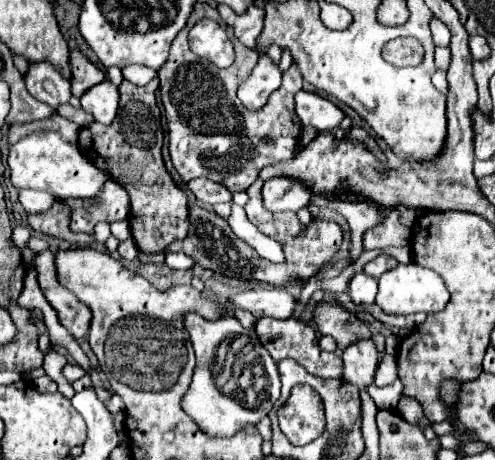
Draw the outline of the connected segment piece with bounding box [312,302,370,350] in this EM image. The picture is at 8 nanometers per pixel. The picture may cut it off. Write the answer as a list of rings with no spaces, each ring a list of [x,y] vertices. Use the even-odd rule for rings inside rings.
[[[320,302],[316,304],[314,312],[314,322],[320,334],[330,334],[340,350],[346,350],[350,344],[358,340],[368,340],[370,330],[364,320],[360,320],[356,314],[350,314],[338,304],[326,304]]]

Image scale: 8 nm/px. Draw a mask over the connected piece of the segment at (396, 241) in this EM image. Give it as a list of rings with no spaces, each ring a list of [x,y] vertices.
[[[392,210],[388,220],[364,232],[364,250],[378,250],[386,246],[408,246],[410,232],[400,224],[400,212]]]

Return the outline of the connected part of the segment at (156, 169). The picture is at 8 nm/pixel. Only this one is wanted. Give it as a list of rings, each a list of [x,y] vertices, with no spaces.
[[[158,78],[150,80],[146,86],[134,86],[132,82],[122,82],[120,84],[120,110],[116,120],[110,126],[104,124],[90,124],[80,130],[78,146],[88,156],[98,168],[110,174],[112,180],[116,180],[128,194],[130,194],[130,232],[132,238],[136,240],[136,246],[142,252],[154,254],[154,252],[164,252],[172,242],[184,240],[188,236],[190,228],[190,210],[188,210],[188,198],[186,194],[174,184],[170,174],[164,168],[162,162],[162,122],[160,122],[160,110],[156,106],[156,88],[158,88]]]

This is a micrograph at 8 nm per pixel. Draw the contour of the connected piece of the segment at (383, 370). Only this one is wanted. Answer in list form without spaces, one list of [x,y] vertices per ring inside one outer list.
[[[386,354],[376,370],[376,386],[390,386],[398,378],[398,364],[396,356]]]

